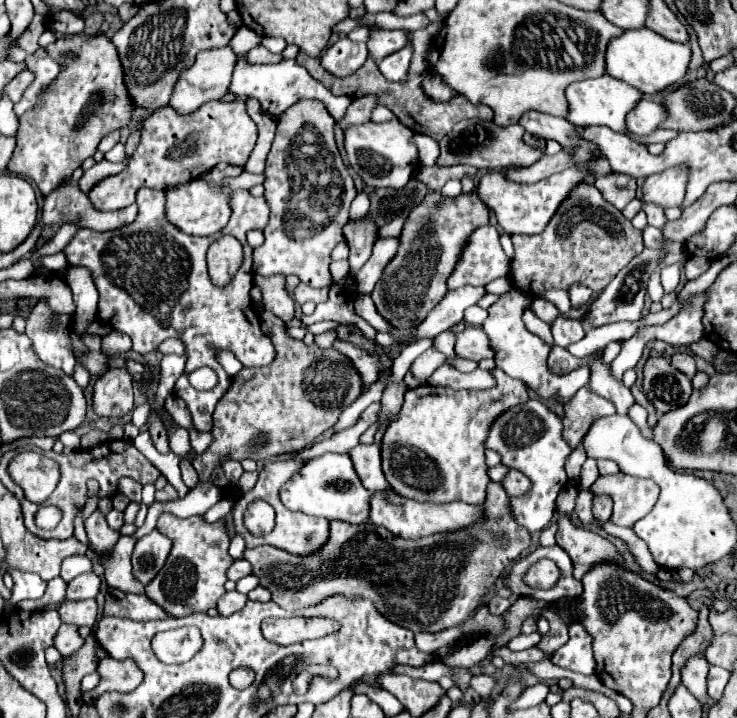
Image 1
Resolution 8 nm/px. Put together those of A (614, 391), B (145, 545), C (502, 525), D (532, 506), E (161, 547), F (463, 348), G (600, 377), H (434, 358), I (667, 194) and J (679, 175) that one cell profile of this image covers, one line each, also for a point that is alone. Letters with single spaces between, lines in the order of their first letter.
A G
B E
C
D
F
H
I J

